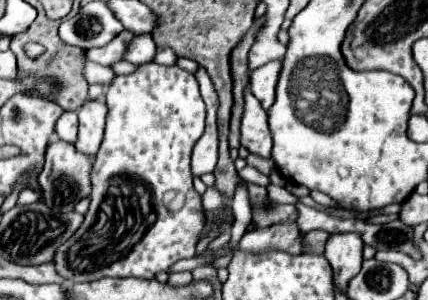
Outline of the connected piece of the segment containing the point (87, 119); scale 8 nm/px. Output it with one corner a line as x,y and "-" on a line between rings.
86,101
78,109
80,117
80,131
76,141
76,151
94,157
104,135
104,119
106,119
106,105
104,101

